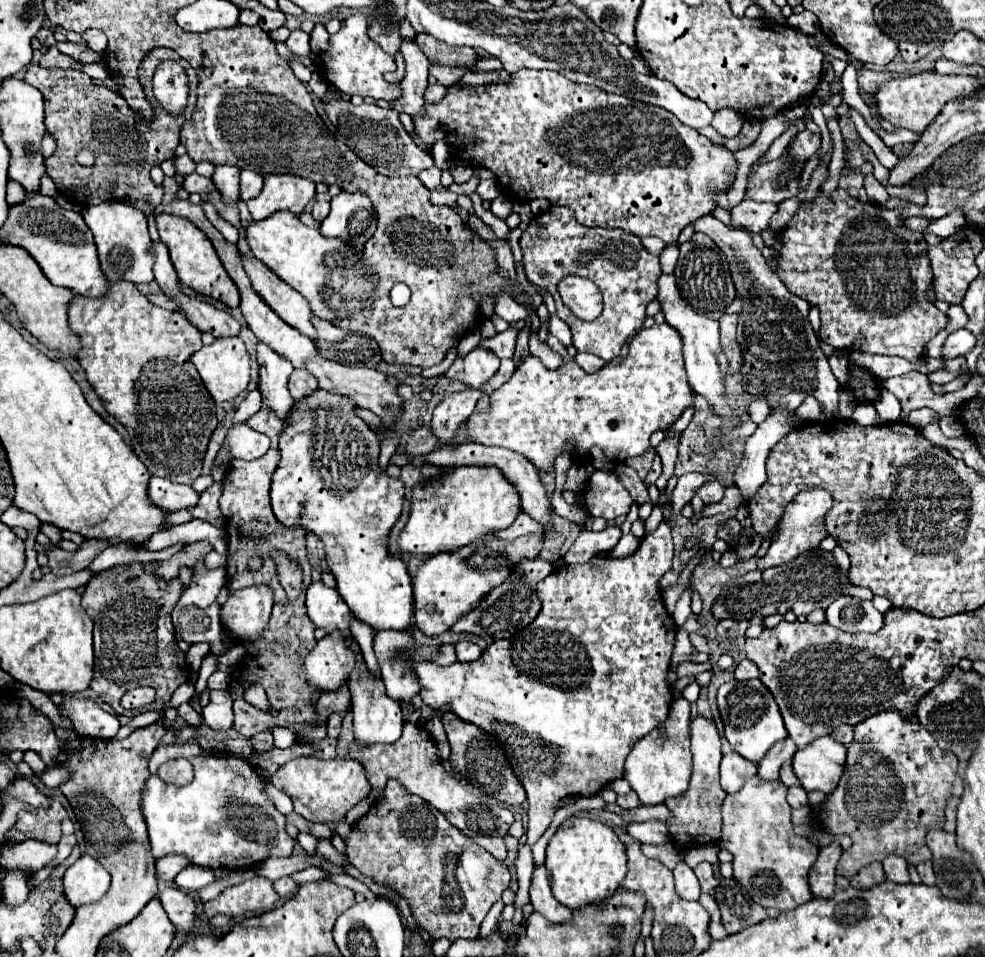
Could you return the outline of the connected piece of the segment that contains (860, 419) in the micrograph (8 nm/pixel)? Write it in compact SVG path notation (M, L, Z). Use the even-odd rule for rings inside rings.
M862 403L862 405L858 405L858 407L854 409L854 413L852 413L852 421L856 421L856 423L862 425L862 427L874 425L876 417L878 417L878 413L876 413L876 409L874 409L872 403Z

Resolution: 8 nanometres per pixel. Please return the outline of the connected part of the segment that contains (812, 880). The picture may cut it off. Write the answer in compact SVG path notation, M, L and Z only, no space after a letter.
M832 841L830 845L822 847L818 853L816 863L812 865L808 873L808 885L812 891L812 897L822 897L830 899L836 889L836 863L840 859L842 847Z

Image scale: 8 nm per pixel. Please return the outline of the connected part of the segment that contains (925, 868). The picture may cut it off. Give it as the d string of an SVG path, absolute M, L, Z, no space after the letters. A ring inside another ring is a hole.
M930 861L920 863L916 869L918 869L918 873L920 873L922 883L926 883L926 885L934 885L934 871L932 871L932 863L930 863Z

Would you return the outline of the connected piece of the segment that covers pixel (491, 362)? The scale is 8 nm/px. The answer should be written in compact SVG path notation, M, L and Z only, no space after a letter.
M476 347L468 355L456 357L456 361L446 369L444 375L448 379L458 379L472 389L480 389L498 371L498 367L500 359L492 351Z

